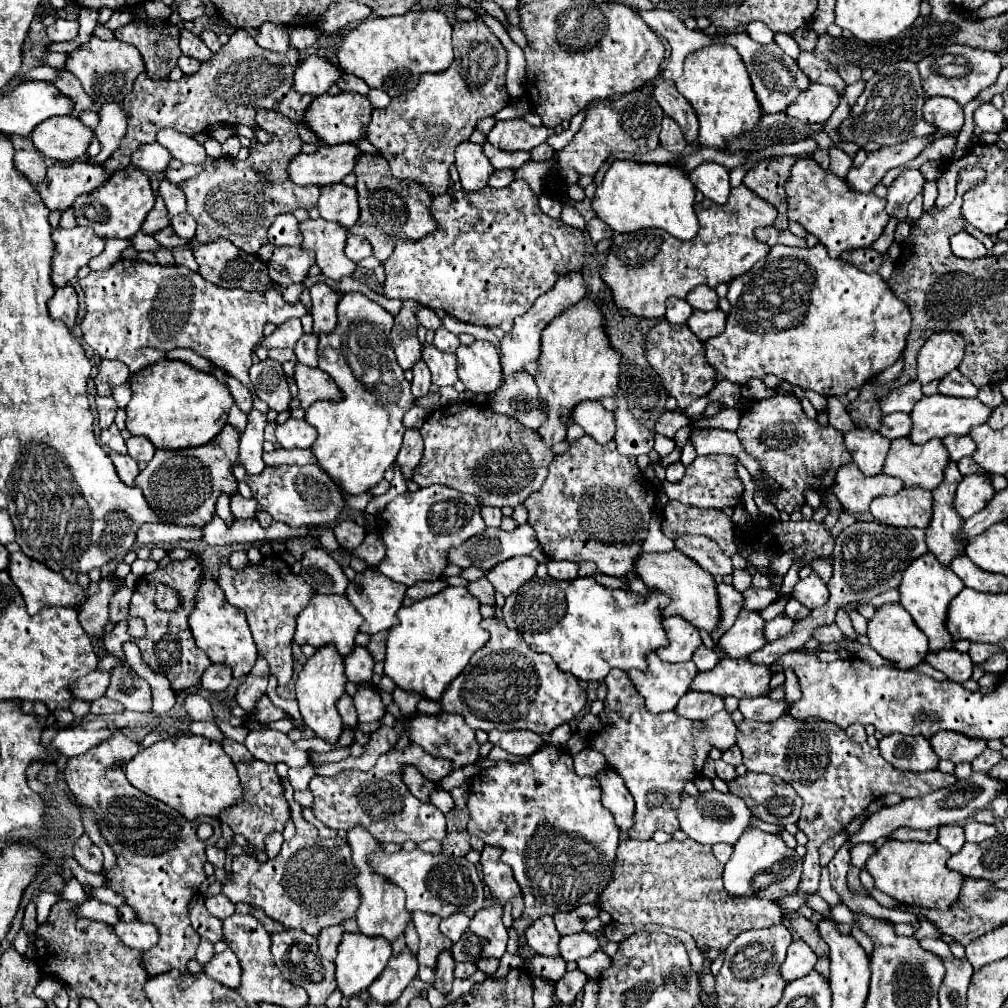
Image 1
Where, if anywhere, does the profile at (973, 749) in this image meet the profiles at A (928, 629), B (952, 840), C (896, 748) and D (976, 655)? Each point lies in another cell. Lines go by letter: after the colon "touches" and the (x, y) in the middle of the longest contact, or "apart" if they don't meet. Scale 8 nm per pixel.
A: apart
B: apart
C: touches (933, 749)
D: apart

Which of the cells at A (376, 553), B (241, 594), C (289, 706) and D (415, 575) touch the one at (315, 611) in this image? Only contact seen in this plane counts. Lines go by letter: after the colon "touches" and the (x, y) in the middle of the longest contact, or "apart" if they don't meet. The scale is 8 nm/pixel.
A: apart
B: touches (298, 615)
C: apart
D: apart

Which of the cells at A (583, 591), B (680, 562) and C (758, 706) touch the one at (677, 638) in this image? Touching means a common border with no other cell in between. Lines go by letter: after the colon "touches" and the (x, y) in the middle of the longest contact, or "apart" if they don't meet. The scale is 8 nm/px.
A: touches (666, 635)
B: touches (685, 620)
C: apart

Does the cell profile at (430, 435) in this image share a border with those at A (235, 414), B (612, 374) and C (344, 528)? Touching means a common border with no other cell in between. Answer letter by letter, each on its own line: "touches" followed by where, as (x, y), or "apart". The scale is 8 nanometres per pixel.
A: apart
B: touches (542, 441)
C: apart

